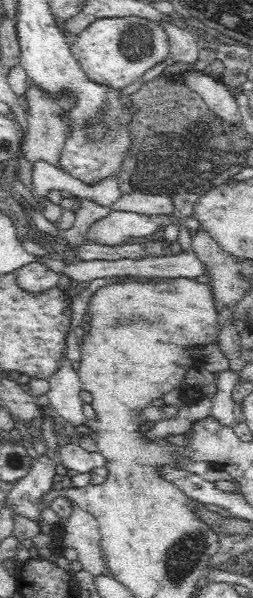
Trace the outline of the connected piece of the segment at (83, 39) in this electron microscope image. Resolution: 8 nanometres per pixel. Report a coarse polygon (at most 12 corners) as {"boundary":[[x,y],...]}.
{"boundary":[[137,16],[95,19],[69,39],[95,83],[125,88],[171,56]]}

